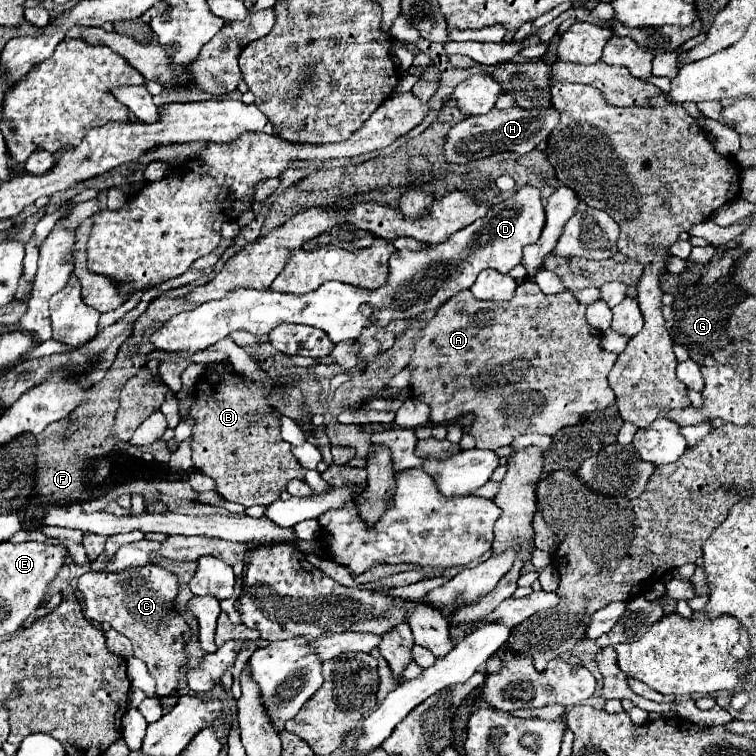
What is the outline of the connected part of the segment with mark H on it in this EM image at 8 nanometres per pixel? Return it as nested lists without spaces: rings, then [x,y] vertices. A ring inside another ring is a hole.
[[[491,109],[485,115],[475,115],[459,121],[457,125],[451,127],[451,131],[445,137],[443,145],[443,157],[449,163],[467,163],[467,161],[477,161],[483,157],[491,157],[495,153],[503,151],[513,151],[517,155],[533,151],[543,139],[549,137],[553,127],[559,121],[559,113],[555,109],[547,111],[527,111],[527,109]]]

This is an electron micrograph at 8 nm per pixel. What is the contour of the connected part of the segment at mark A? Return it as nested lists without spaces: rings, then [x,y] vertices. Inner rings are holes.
[[[525,279],[523,283],[519,283],[517,289],[515,289],[515,295],[511,297],[511,301],[481,301],[481,299],[475,299],[471,295],[471,291],[457,293],[455,297],[451,297],[451,301],[447,301],[447,305],[441,305],[437,309],[437,313],[431,317],[431,321],[421,331],[421,337],[419,337],[419,341],[415,345],[415,355],[413,355],[411,363],[409,363],[409,369],[413,371],[411,391],[413,391],[415,399],[425,401],[431,407],[429,419],[433,423],[453,421],[453,419],[457,419],[457,417],[461,417],[465,413],[475,413],[477,419],[473,421],[471,435],[475,437],[479,449],[491,449],[491,451],[495,451],[499,447],[511,445],[511,441],[517,437],[517,433],[555,435],[563,427],[575,425],[583,415],[607,409],[615,401],[615,393],[607,385],[607,373],[611,371],[613,363],[617,361],[617,353],[609,353],[609,351],[601,349],[601,345],[599,345],[601,343],[601,331],[593,329],[587,323],[585,309],[587,309],[587,305],[581,303],[571,291],[563,291],[563,293],[555,293],[555,295],[545,295],[545,293],[541,293],[541,289],[537,287],[537,283],[533,279]]]

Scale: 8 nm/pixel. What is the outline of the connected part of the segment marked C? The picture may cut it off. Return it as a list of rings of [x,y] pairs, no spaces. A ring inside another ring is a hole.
[[[151,563],[147,567],[133,567],[131,573],[130,570],[120,574],[105,571],[87,571],[85,575],[81,575],[77,579],[77,587],[81,589],[81,593],[85,597],[85,615],[89,619],[97,621],[97,623],[107,621],[107,623],[111,623],[111,627],[115,631],[123,633],[133,643],[133,655],[147,665],[149,675],[155,679],[157,697],[169,695],[177,687],[179,669],[183,665],[187,665],[183,645],[185,645],[185,641],[189,637],[187,623],[173,609],[173,601],[175,601],[175,595],[177,595],[177,577],[173,573],[169,573],[167,569]]]

